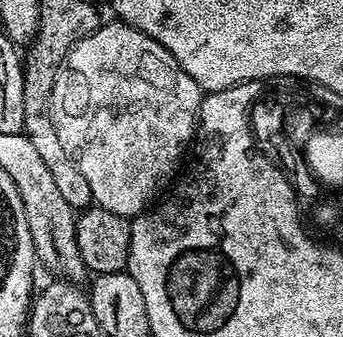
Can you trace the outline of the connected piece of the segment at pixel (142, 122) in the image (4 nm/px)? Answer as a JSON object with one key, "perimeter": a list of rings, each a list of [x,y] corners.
{"perimeter":[[[112,19],[109,25],[108,22],[102,23],[93,33],[81,39],[61,61],[60,69],[54,79],[54,91],[52,92],[54,131],[58,131],[58,139],[62,139],[62,147],[66,147],[68,154],[76,160],[78,171],[82,171],[82,175],[86,178],[86,183],[90,183],[93,202],[99,208],[110,211],[114,215],[131,219],[140,216],[153,204],[154,198],[152,196],[164,184],[167,186],[173,180],[177,170],[181,168],[180,160],[183,157],[185,160],[186,150],[193,144],[196,136],[196,122],[200,115],[201,100],[202,90],[200,85],[194,83],[194,79],[190,79],[190,75],[186,75],[186,71],[182,71],[178,59],[174,59],[174,55],[170,55],[170,51],[166,51],[166,47],[162,47],[162,43],[150,39],[150,35],[130,27],[125,21]]]}

